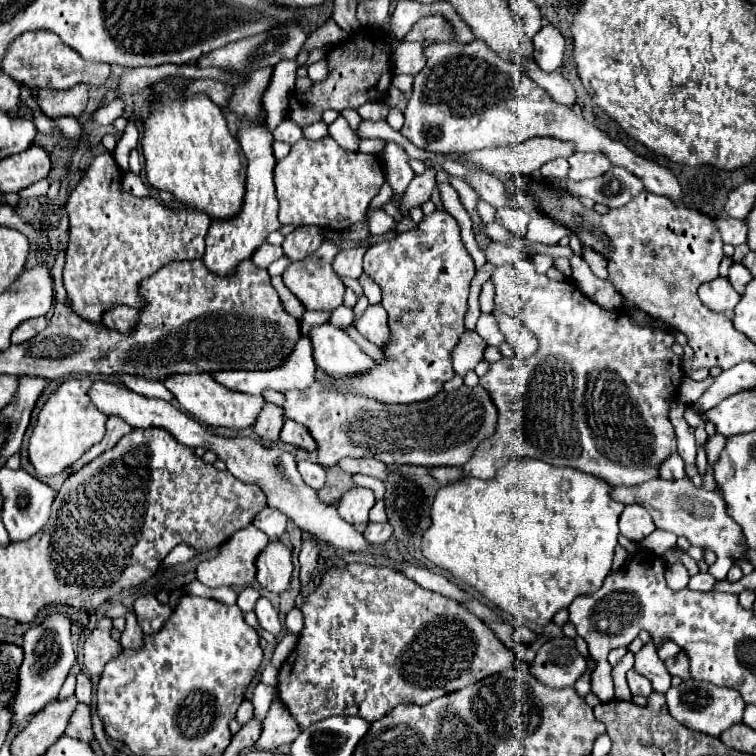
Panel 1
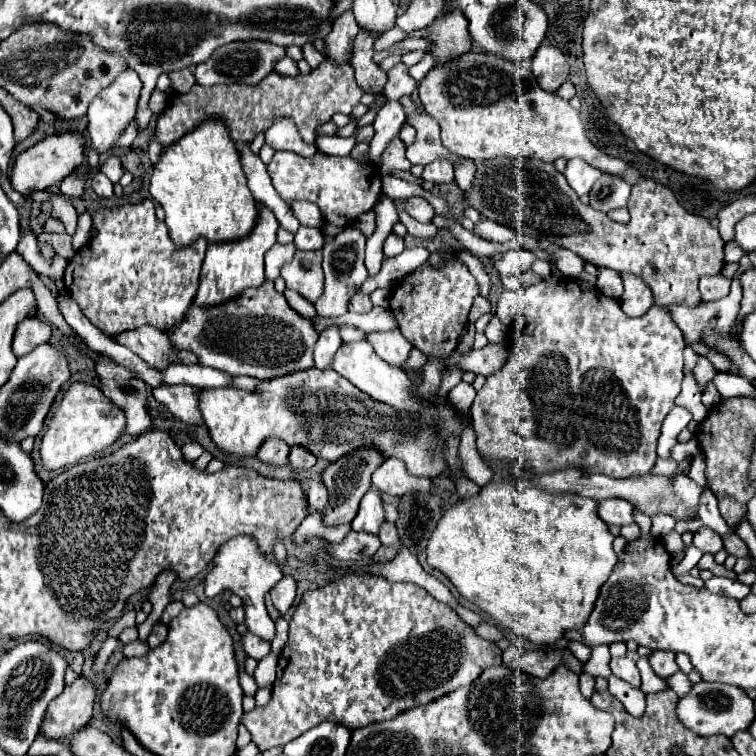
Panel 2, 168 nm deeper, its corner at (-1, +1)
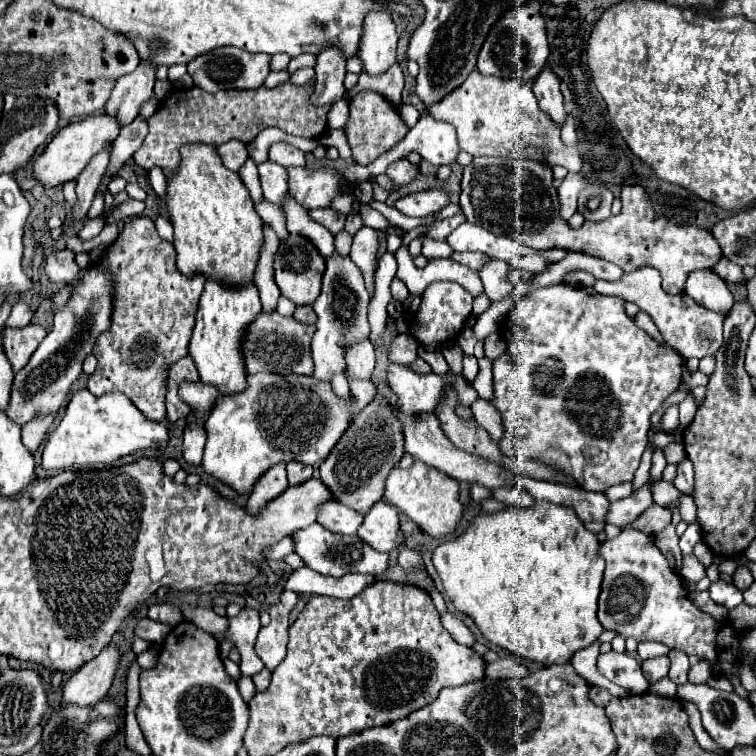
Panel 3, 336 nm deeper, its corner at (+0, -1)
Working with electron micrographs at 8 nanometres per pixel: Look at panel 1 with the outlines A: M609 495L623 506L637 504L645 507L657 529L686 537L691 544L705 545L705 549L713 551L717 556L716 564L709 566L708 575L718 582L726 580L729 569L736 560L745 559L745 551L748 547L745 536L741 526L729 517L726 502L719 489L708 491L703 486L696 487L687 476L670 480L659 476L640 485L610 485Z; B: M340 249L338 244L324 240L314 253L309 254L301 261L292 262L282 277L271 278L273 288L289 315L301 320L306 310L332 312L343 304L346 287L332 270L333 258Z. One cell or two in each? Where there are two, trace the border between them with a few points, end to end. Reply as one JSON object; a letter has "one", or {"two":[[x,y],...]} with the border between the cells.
{"A":"one","B":{"two":[[282,277],[282,282],[303,303],[305,310]]}}

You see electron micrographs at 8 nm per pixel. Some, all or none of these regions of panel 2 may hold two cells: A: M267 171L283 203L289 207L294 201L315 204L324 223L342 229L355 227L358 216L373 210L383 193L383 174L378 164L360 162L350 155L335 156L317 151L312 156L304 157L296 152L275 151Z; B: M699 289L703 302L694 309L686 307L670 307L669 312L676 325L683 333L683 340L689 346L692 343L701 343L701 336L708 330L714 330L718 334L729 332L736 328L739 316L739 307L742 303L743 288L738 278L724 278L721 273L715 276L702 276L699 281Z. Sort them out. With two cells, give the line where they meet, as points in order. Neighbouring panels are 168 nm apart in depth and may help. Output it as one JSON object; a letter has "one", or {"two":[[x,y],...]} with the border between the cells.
{"A":"one","B":{"two":[[731,280],[729,291],[725,296],[703,302]]}}

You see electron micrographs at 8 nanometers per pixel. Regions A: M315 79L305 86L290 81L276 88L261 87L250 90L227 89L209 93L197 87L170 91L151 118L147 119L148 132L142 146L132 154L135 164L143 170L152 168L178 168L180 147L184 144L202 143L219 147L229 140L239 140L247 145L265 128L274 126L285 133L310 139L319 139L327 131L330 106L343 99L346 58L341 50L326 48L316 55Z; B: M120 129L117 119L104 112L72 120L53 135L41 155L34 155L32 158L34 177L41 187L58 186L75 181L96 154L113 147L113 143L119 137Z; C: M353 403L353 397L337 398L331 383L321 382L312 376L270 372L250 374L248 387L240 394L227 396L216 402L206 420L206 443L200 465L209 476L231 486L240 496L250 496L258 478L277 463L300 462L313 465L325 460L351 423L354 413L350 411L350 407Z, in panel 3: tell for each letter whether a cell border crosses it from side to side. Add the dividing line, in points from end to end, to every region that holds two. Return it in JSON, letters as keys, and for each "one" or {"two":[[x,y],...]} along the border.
{"A":{"two":[[313,82],[313,91],[308,100],[315,106],[330,105]]},"B":"one","C":"one"}

